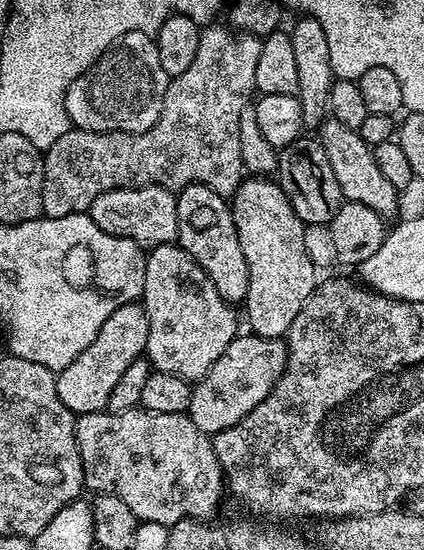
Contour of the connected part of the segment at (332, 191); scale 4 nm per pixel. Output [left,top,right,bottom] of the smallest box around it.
[276,137,345,224]

